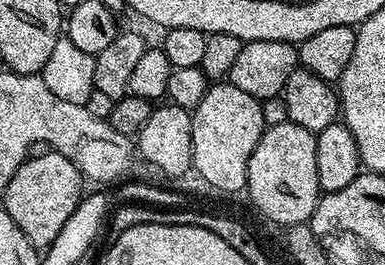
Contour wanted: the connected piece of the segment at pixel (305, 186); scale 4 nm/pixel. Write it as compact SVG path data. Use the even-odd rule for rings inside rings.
M290 121L273 125L264 130L249 157L245 195L265 218L284 223L287 229L306 224L321 198L315 136L316 132Z

